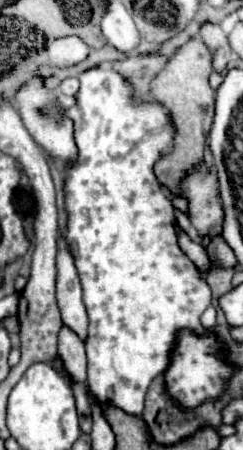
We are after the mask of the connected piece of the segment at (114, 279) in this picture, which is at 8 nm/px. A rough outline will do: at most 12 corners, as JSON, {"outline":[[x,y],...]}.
{"outline":[[79,76],[87,390],[139,416],[211,290],[153,174],[167,110]]}

